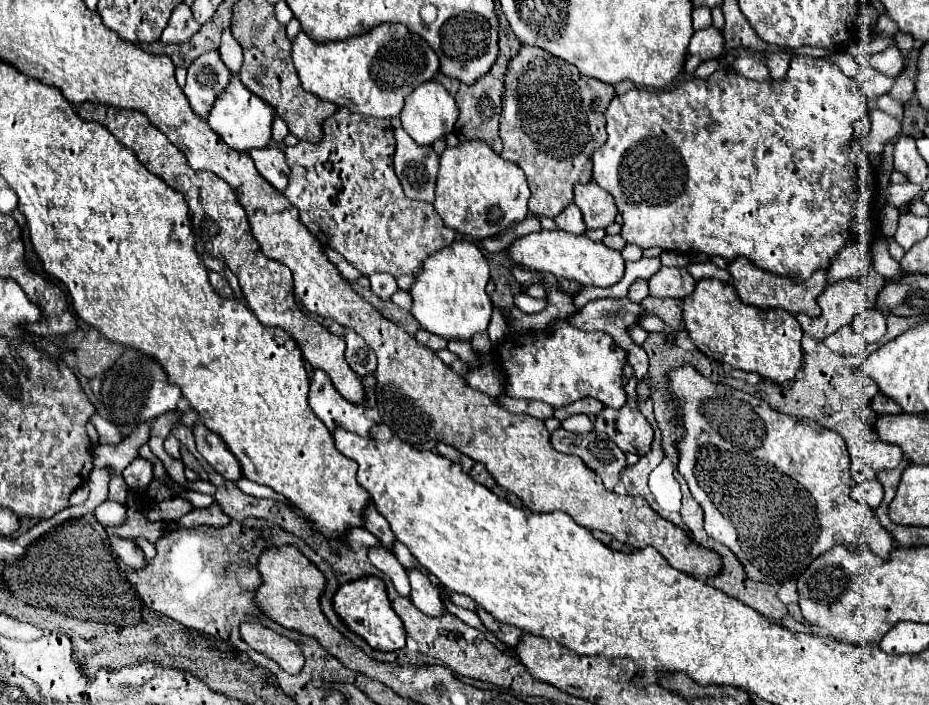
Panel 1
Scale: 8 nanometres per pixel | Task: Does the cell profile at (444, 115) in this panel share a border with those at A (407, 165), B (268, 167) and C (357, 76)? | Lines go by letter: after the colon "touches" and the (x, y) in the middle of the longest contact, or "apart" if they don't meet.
A: touches (413, 139)
B: apart
C: touches (410, 93)

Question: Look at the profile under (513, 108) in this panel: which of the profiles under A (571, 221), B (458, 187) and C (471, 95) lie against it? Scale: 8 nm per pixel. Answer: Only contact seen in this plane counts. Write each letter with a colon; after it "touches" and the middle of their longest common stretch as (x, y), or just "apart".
A: touches (562, 209)
B: touches (525, 178)
C: touches (500, 116)

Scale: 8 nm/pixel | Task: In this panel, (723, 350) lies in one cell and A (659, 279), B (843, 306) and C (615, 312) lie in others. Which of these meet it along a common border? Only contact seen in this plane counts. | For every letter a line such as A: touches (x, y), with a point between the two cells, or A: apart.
A: touches (690, 293)
B: touches (799, 323)
C: apart

